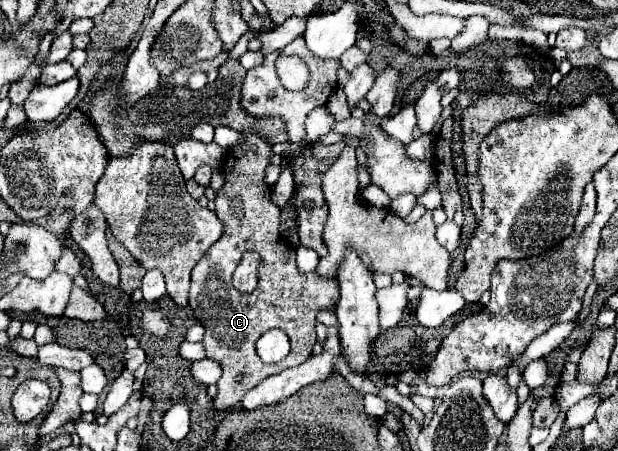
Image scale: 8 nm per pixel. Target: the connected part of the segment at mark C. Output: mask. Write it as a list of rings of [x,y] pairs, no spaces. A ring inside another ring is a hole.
[[[242,132],[242,142],[240,146],[232,146],[226,152],[224,158],[224,186],[216,192],[216,216],[220,218],[220,222],[224,224],[224,234],[220,236],[220,240],[214,242],[214,246],[208,248],[206,254],[202,254],[202,258],[196,262],[196,266],[192,268],[192,284],[190,284],[190,308],[194,310],[194,316],[202,322],[202,326],[206,328],[204,334],[204,348],[206,348],[206,358],[216,360],[222,366],[222,376],[218,380],[218,396],[214,398],[214,406],[218,410],[230,410],[234,406],[240,404],[242,396],[258,386],[264,378],[272,376],[272,374],[280,374],[286,368],[298,366],[304,360],[310,358],[312,354],[312,346],[316,344],[316,314],[320,310],[330,310],[336,308],[336,302],[340,298],[338,292],[338,282],[334,278],[320,278],[316,272],[310,274],[300,274],[296,268],[296,250],[292,248],[292,244],[280,234],[280,208],[270,200],[272,188],[266,184],[264,180],[264,172],[270,164],[272,158],[272,146],[268,142],[264,142],[260,136],[256,134],[248,134]],[[254,250],[260,254],[260,280],[258,280],[258,288],[252,294],[242,294],[232,286],[232,274],[242,258],[244,252]],[[272,328],[280,328],[288,334],[290,338],[290,354],[288,358],[276,362],[276,364],[264,364],[258,354],[256,354],[256,340],[272,330]]]

